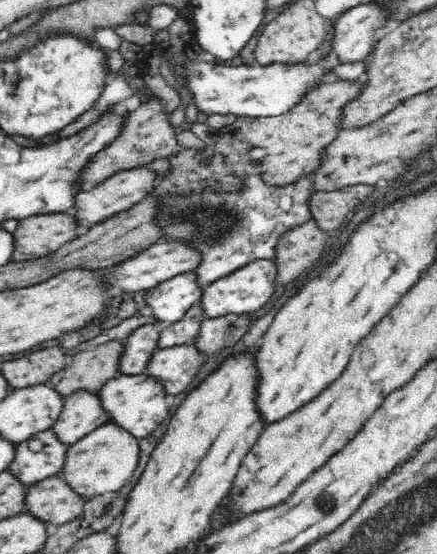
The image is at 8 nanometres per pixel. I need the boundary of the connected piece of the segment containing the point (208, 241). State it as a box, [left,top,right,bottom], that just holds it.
[153,174,313,288]

